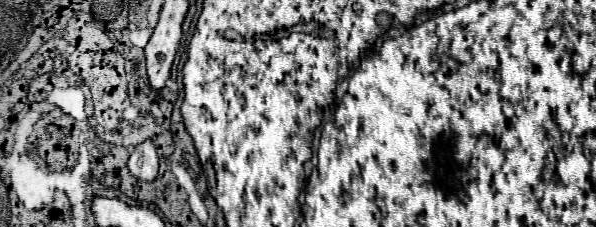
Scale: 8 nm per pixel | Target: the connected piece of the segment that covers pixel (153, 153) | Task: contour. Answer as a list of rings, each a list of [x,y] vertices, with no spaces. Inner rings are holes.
[[[145,140],[143,144],[133,148],[129,162],[127,162],[127,168],[135,178],[145,180],[145,182],[151,182],[157,178],[159,158],[157,158],[157,150],[151,140]]]

